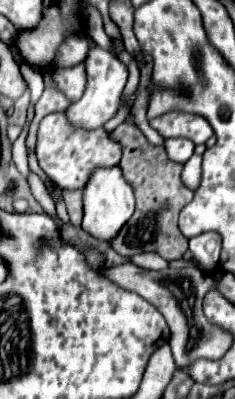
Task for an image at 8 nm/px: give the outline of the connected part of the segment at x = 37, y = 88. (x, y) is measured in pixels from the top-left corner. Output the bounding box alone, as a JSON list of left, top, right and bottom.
[20,64,44,105]

